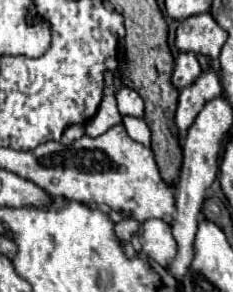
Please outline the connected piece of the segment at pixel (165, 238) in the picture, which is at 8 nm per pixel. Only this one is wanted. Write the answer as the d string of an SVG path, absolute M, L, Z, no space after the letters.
M159 219L143 221L137 229L137 237L139 237L143 253L147 257L157 261L165 269L167 269L167 265L171 265L171 261L175 259L177 245L171 235L171 227L165 221L159 221Z

